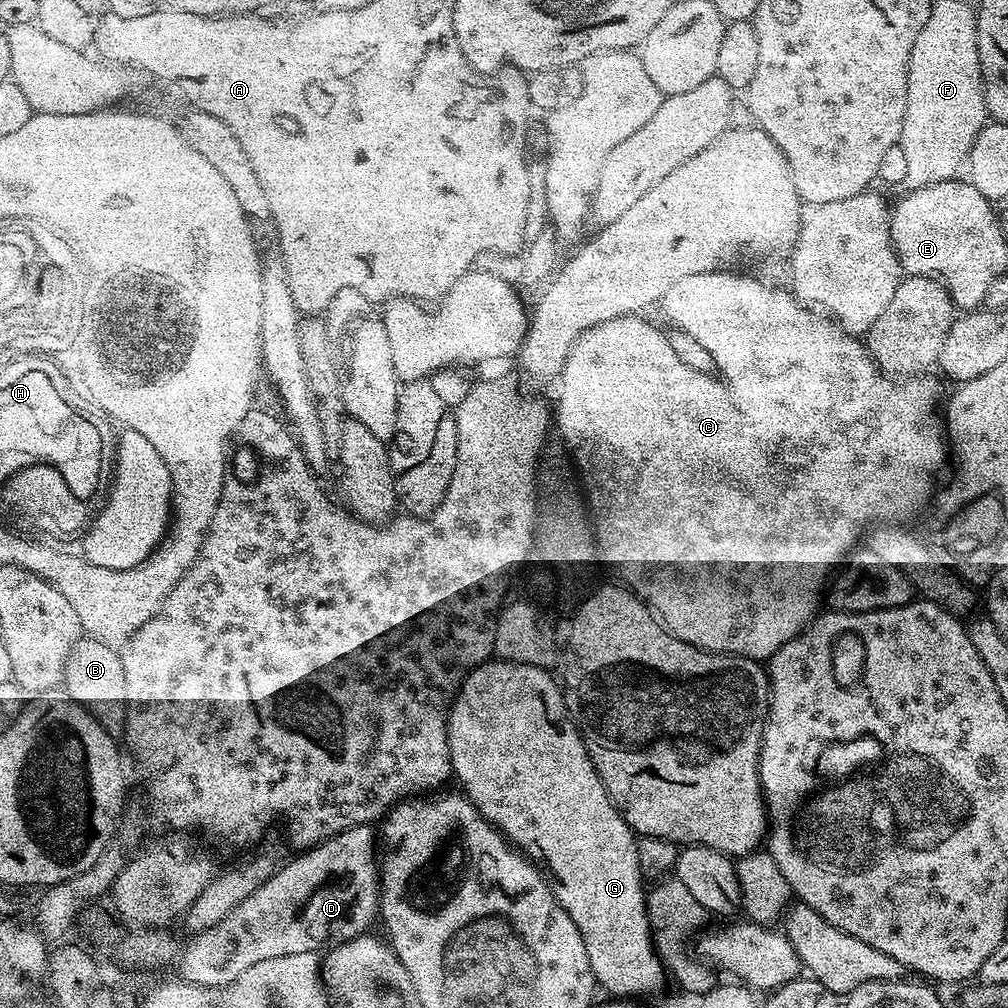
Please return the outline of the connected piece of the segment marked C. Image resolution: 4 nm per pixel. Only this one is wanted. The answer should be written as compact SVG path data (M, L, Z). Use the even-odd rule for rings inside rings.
M725 270L722 272L694 274L693 276L689 276L686 281L687 287L692 287L692 292L688 292L684 296L683 327L689 329L694 338L706 346L706 350L714 358L719 374L724 375L724 380L719 380L716 374L708 375L706 373L699 373L698 370L692 370L686 366L670 348L667 335L663 331L660 333L658 329L651 328L643 320L645 318L643 315L633 314L631 316L623 316L622 318L610 318L610 322L602 322L598 326L586 330L580 335L578 342L574 342L574 346L566 358L566 366L560 371L558 377L560 401L556 404L556 412L554 408L554 424L555 427L556 424L560 427L560 436L564 439L562 441L563 447L566 449L578 476L580 472L580 480L584 483L584 492L588 495L588 508L592 511L590 523L594 529L598 560L601 560L604 564L609 564L620 575L619 583L635 592L652 609L652 615L660 621L662 627L671 636L676 636L679 640L687 644L695 644L696 647L704 649L705 652L715 652L729 656L744 656L747 660L767 662L779 648L786 646L786 642L790 642L790 638L794 638L799 632L803 632L804 627L816 619L818 609L821 607L821 605L819 606L820 600L822 604L822 593L825 591L826 581L845 563L843 560L851 554L852 547L855 544L859 545L861 543L862 529L865 526L879 523L891 524L893 522L904 522L902 520L906 519L923 502L924 484L931 482L932 475L943 466L944 460L946 464L946 433L941 417L938 415L938 409L942 404L942 396L940 400L940 384L932 377L932 374L921 374L915 378L905 379L903 382L897 382L895 379L885 376L880 371L879 366L872 360L872 355L868 353L868 345L863 339L849 336L847 332L840 329L839 324L835 320L821 314L819 311L813 310L811 307L801 304L792 295L791 291L784 289L783 292L780 288L771 288L770 285L763 284L762 281L755 280L752 276L743 276L741 272L740 270ZM744 376L756 376L756 388L744 388Z

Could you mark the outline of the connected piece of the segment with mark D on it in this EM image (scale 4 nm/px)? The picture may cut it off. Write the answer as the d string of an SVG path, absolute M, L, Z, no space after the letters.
M363 824L362 826L354 826L350 830L342 830L338 835L332 836L328 840L323 840L314 848L301 851L296 854L289 864L284 864L275 869L272 877L266 882L262 882L262 886L258 886L258 890L254 890L254 894L250 894L250 898L242 898L242 902L238 902L238 906L234 906L234 910L230 910L230 914L226 914L226 918L222 918L222 922L218 922L218 926L210 926L210 930L202 930L201 932L189 935L185 944L178 944L174 948L174 954L170 960L172 968L177 972L175 974L181 981L186 983L197 983L200 986L223 986L228 982L234 982L234 978L238 978L238 974L250 970L250 966L254 966L254 962L266 962L266 958L282 958L286 954L306 954L307 952L319 953L321 950L327 950L337 944L344 944L348 940L352 940L356 936L365 935L369 931L368 928L372 923L377 923L378 913L380 910L380 877L378 875L378 836L374 833L373 825Z

